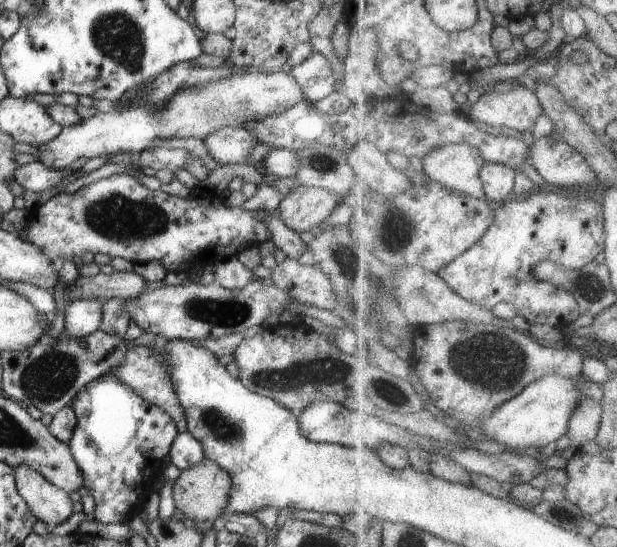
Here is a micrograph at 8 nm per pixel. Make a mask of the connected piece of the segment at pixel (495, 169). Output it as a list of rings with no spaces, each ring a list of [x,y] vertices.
[[[486,163],[482,179],[488,200],[498,206],[514,199],[518,173],[513,167],[503,163]]]

